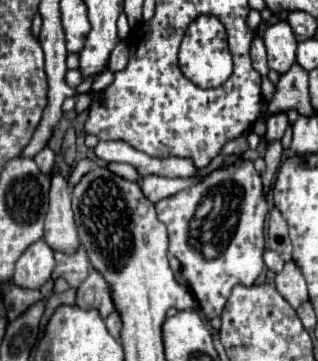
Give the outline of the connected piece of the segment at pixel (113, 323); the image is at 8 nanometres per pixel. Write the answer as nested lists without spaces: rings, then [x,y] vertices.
[[[114,310],[108,318],[106,318],[106,328],[108,332],[118,340],[120,338],[120,330],[122,330],[122,320],[120,320],[120,314]]]

